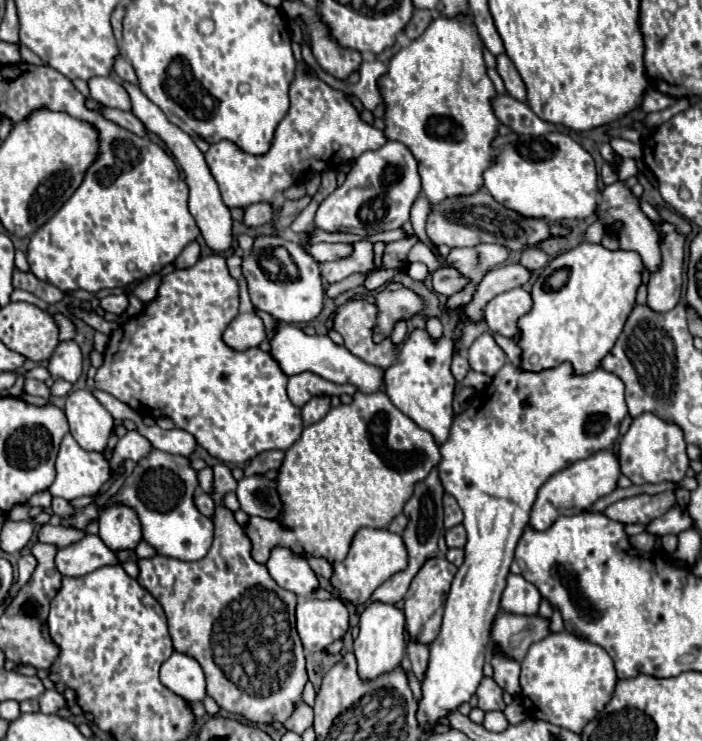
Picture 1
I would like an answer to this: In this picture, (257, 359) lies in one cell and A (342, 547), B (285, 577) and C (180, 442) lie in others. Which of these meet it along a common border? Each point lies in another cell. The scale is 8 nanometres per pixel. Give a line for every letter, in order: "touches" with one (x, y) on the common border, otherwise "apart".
A: touches (295, 441)
B: apart
C: touches (187, 432)

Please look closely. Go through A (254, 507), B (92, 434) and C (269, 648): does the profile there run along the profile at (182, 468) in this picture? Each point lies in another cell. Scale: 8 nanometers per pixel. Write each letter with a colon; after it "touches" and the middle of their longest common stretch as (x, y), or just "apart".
A: apart
B: apart
C: touches (193, 560)

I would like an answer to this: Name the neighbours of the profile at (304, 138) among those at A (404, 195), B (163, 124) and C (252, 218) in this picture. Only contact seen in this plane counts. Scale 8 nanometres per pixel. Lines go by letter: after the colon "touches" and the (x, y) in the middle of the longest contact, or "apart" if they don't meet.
A: touches (368, 150)
B: touches (215, 182)
C: touches (258, 202)

